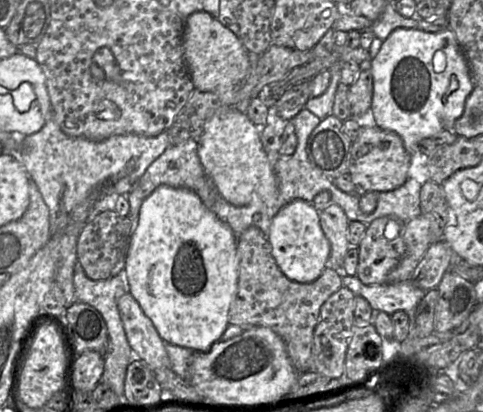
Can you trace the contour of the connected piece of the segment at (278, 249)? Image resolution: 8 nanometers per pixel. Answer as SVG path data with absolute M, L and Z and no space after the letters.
M295 199L281 208L271 221L268 241L278 268L293 282L313 283L327 267L331 247L321 228L319 211L312 203Z

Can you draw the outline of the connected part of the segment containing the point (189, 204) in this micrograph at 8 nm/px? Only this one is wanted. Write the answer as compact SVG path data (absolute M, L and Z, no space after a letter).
M160 185L141 205L137 227L130 237L124 272L129 292L166 343L208 352L229 326L229 310L239 277L237 237L195 192Z

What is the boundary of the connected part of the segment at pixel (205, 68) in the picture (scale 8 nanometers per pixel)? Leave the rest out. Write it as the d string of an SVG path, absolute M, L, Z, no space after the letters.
M203 11L191 14L185 21L184 59L195 89L203 92L232 91L249 75L250 53L240 38Z

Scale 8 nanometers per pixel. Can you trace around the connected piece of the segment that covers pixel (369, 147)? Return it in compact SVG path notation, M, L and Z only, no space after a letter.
M361 127L358 139L352 144L348 173L351 180L364 192L390 191L409 178L411 156L402 138L395 132L375 127Z

